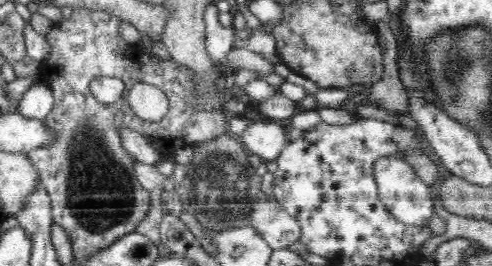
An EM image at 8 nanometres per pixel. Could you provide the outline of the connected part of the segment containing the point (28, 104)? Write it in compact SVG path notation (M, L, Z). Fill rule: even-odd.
M38 81L20 99L20 104L16 110L18 114L43 121L53 109L54 91L44 81Z

